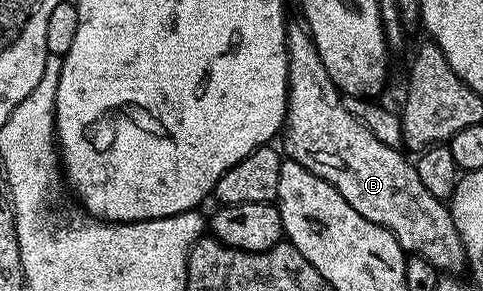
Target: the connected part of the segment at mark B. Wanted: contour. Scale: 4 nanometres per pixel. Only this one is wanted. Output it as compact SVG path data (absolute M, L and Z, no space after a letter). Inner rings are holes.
M290 23L285 29L287 38L287 58L289 59L289 69L287 70L287 86L289 87L289 101L287 102L287 114L285 115L285 148L283 152L286 157L299 166L311 170L319 178L323 178L363 218L375 222L379 226L389 229L399 246L404 248L406 253L422 256L435 266L441 274L461 274L467 268L466 252L463 242L460 240L459 230L456 229L452 220L450 205L444 200L435 198L435 194L430 194L423 182L419 182L419 174L412 159L408 160L404 156L404 151L387 146L387 142L379 142L351 110L347 110L342 92L335 86L331 74L327 74L327 66L323 66L323 58L319 58L319 50L315 46L308 27L304 23Z

